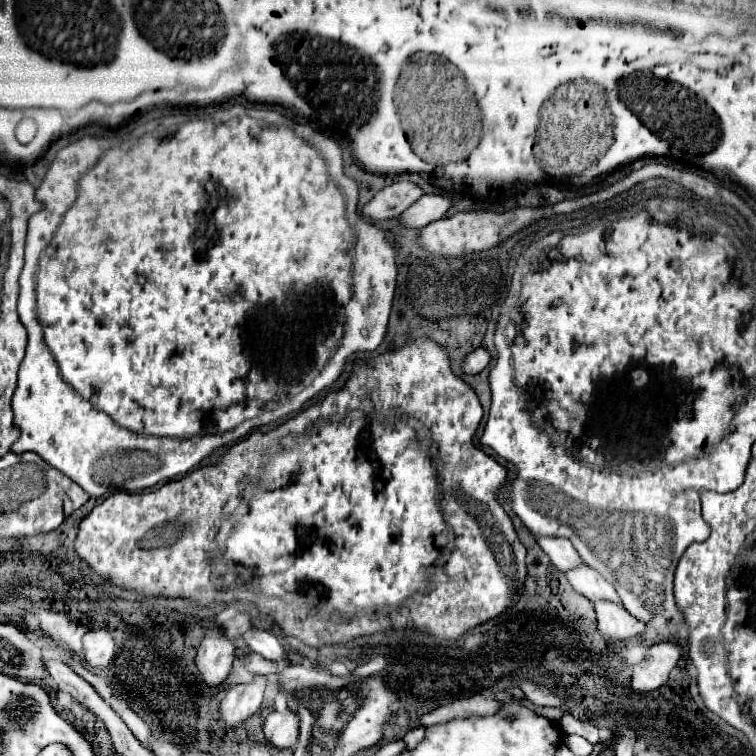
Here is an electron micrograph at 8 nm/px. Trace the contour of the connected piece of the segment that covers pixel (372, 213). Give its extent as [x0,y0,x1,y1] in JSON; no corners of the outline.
[363,181,423,221]

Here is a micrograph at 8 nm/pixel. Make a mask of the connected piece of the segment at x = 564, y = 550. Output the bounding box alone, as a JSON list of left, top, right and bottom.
[537,537,583,573]

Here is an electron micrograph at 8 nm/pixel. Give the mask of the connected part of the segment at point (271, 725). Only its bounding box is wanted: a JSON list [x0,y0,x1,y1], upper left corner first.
[263,709,299,749]

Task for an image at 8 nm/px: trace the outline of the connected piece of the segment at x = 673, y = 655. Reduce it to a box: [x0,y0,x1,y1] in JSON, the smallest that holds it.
[631,641,681,693]

